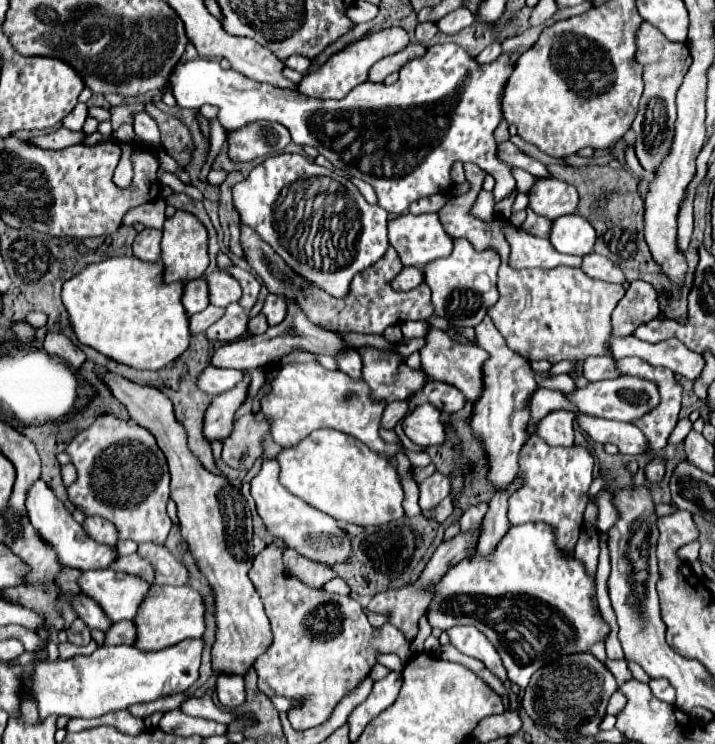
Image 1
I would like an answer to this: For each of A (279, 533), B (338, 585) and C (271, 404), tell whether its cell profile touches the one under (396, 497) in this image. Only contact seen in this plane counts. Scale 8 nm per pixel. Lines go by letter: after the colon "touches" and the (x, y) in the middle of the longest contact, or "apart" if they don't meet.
A: touches (297, 496)
B: apart
C: touches (339, 431)

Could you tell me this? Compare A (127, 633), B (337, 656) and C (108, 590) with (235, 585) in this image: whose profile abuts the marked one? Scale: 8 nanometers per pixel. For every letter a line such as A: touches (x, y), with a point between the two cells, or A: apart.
A: apart
B: touches (264, 610)
C: apart

